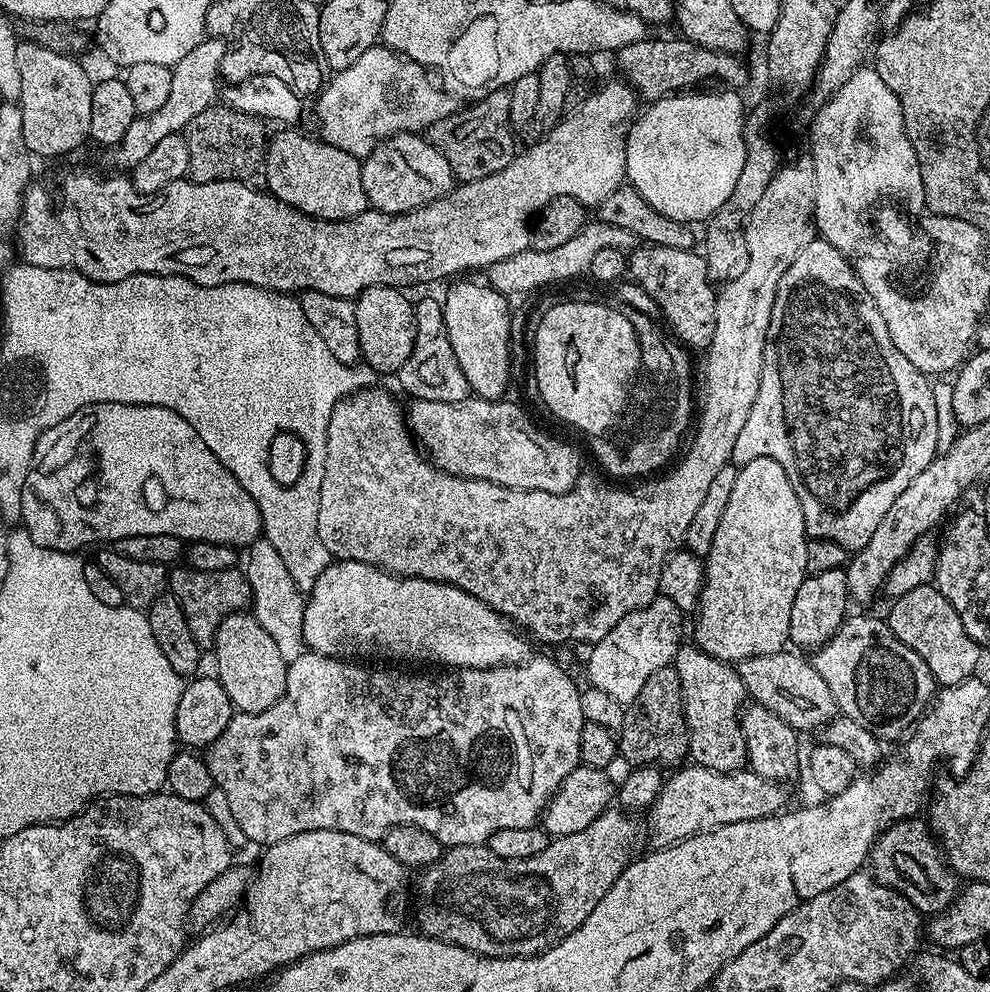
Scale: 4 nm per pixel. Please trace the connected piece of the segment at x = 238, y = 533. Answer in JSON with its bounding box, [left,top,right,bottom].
[20,402,262,553]

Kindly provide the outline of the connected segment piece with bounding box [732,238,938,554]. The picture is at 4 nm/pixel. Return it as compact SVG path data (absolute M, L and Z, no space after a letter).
M812 240L810 246L804 247L798 253L798 258L790 262L790 270L786 270L786 274L782 274L778 282L778 294L774 298L774 310L770 314L770 330L766 334L758 398L754 398L750 418L746 418L746 426L742 426L742 431L738 433L738 442L734 442L732 460L741 465L754 462L754 458L774 458L774 462L778 462L778 466L786 470L786 478L790 478L794 494L798 494L804 527L808 529L809 537L813 540L836 542L838 546L847 548L849 553L854 554L862 546L866 546L866 542L870 542L870 534L878 530L878 522L886 518L886 510L894 506L894 498L898 498L898 494L902 494L902 490L906 490L906 486L910 486L910 482L918 478L918 474L922 474L922 470L926 470L926 466L930 466L930 462L936 459L937 446L938 417L934 410L934 394L929 377L917 370L914 362L910 362L910 358L906 358L906 354L902 354L902 350L894 346L878 307L856 276L853 261L829 240Z

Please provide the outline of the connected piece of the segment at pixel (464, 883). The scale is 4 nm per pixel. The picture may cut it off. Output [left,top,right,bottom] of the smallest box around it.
[414,810,640,956]

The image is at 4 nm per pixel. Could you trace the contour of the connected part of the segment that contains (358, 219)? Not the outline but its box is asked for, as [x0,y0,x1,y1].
[14,78,638,298]

